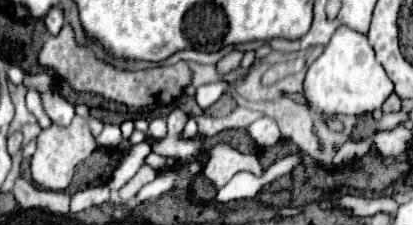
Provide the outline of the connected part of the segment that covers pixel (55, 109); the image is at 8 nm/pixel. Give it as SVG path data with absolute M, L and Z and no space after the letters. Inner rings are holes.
M58 91L43 93L41 98L43 109L56 124L62 124L62 126L70 124L70 120L74 118L74 106L63 98ZM46 102L52 102L52 104L46 104Z

